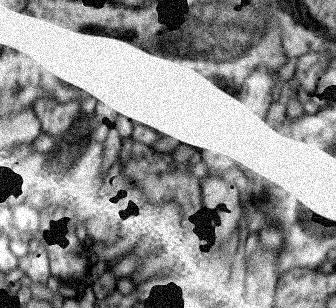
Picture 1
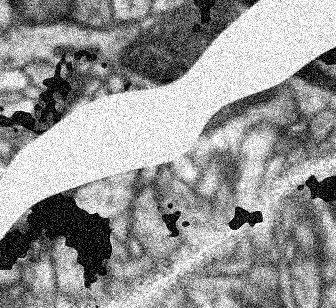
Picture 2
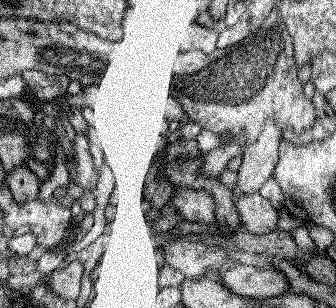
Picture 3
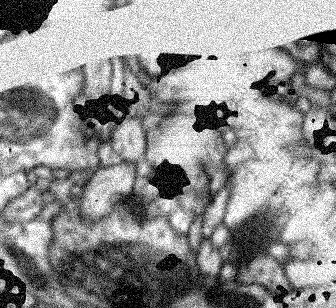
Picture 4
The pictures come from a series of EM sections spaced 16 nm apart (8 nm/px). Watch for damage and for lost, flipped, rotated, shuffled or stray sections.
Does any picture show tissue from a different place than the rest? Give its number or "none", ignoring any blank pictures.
none

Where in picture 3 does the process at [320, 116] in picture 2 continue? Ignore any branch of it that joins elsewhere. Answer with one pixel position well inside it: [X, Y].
[326, 71]

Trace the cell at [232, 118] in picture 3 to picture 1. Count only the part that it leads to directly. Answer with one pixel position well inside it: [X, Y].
[213, 39]

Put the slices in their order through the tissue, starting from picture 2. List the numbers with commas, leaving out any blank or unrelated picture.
2, 1, 4, 3

